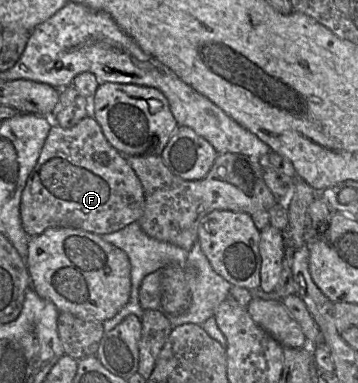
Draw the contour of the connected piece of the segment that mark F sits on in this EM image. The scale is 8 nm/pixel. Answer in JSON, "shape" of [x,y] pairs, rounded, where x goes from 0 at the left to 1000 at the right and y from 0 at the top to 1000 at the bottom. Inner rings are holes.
{"shape":[[[240,303],[198,334],[142,332],[61,501],[56,564],[81,619],[145,593],[293,614],[383,580],[402,538],[397,480],[352,410],[302,371],[274,319]]]}

